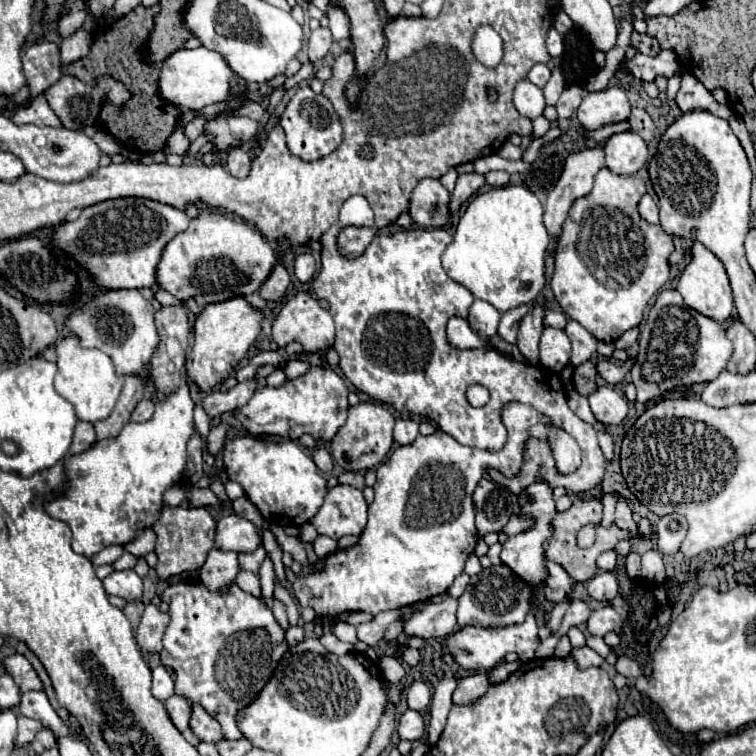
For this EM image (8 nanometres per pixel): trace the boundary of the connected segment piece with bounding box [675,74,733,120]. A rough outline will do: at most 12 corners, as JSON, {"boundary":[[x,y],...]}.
{"boundary":[[691,74],[681,78],[675,98],[681,112],[709,110],[729,120],[733,110],[717,104]]}

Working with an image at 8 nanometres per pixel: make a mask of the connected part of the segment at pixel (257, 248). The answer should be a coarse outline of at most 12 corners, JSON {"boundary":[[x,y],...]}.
{"boundary":[[203,208],[163,250],[157,282],[199,306],[253,294],[275,246]]}

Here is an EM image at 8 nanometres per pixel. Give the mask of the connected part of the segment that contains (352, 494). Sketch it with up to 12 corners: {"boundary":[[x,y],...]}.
{"boundary":[[329,488],[311,524],[335,540],[367,524],[363,492]]}

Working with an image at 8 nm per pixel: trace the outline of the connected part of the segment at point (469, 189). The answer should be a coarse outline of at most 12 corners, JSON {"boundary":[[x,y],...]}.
{"boundary":[[459,174],[449,210],[457,214],[485,178],[481,174]]}

